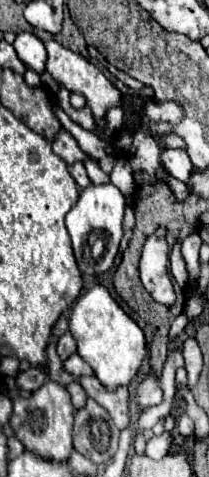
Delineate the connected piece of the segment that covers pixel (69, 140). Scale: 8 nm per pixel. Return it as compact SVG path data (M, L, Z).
M61 131L61 135L53 141L53 151L71 167L75 161L83 161L87 159L89 155L83 153L77 145L77 141L71 137L71 133L67 131Z

